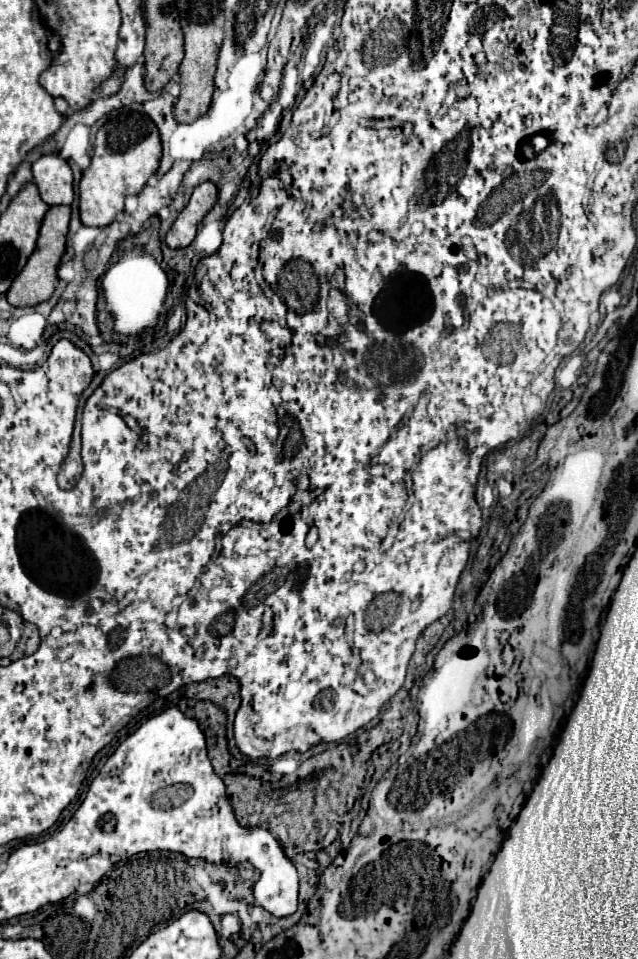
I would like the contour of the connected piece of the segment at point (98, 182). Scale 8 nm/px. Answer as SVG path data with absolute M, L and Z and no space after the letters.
M117 112L111 114L109 120L99 128L93 148L91 166L83 172L79 184L79 214L85 226L109 226L119 212L123 212L123 204L127 196L135 196L143 190L147 180L159 170L161 162L161 138L155 122L141 112Z

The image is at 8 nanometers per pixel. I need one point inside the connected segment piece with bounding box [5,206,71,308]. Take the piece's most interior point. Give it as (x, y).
(35, 284)

